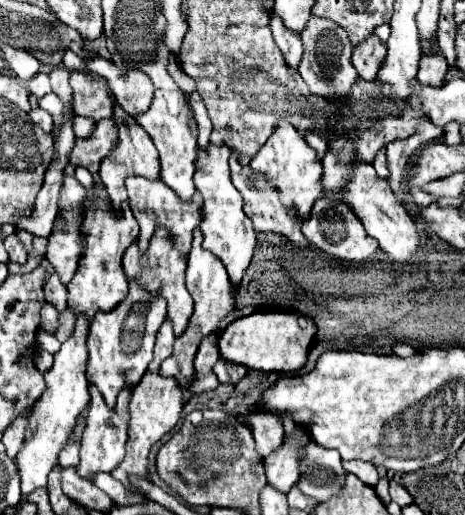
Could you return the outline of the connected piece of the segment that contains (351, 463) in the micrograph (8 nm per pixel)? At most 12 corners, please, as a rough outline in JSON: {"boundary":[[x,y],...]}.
{"boundary":[[364,460],[342,462],[368,486],[380,479],[376,468]]}

